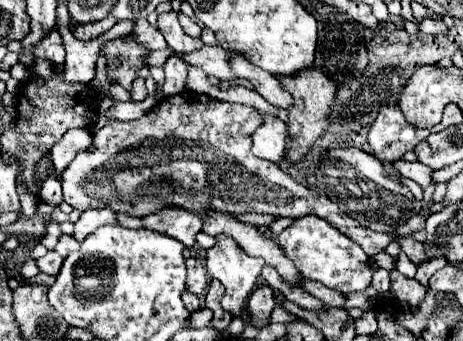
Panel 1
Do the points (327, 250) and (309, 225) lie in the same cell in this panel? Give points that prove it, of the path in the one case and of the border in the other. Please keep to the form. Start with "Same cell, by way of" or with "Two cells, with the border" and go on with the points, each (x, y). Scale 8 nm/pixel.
Same cell, by way of (316, 232)

